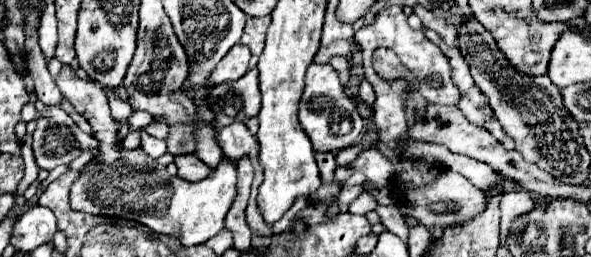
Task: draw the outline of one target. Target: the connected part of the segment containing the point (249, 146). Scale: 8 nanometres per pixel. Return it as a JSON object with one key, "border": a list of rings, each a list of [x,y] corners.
{"border":[[[232,123],[224,127],[218,135],[218,145],[232,161],[240,161],[242,157],[250,157],[254,163],[258,161],[258,139],[244,123]]]}

